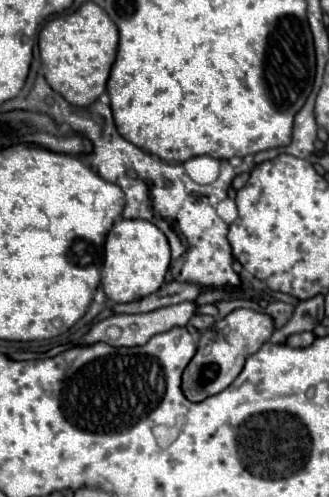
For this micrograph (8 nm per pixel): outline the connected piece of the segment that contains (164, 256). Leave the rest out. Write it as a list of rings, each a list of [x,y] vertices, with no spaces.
[[[120,218],[106,238],[106,258],[102,268],[102,290],[112,302],[134,302],[156,292],[170,264],[170,246],[162,230],[140,218]]]

